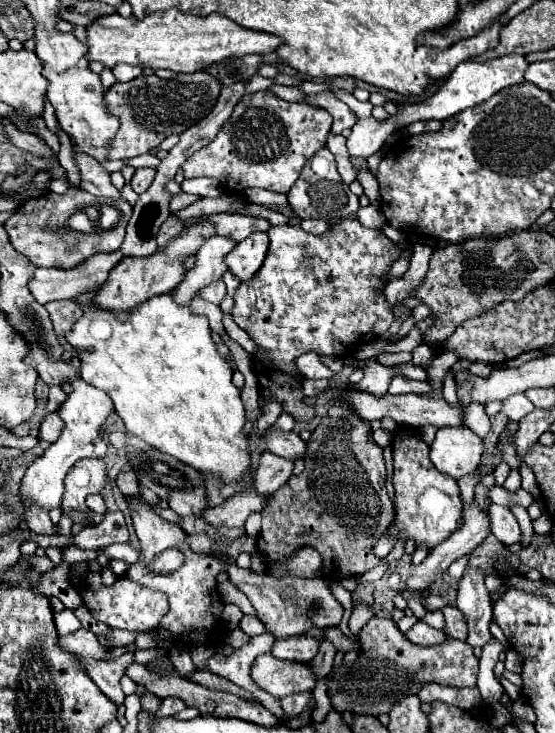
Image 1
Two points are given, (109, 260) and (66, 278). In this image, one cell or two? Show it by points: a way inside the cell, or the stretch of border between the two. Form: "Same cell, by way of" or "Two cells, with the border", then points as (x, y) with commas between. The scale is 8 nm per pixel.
Same cell, by way of (88, 271)

